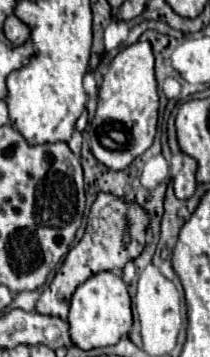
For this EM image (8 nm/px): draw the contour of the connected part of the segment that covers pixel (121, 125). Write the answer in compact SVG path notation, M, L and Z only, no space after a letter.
M136 42L118 52L108 66L98 92L98 110L88 126L90 150L104 166L122 170L148 150L158 128L158 84L154 78L154 54L150 42Z

